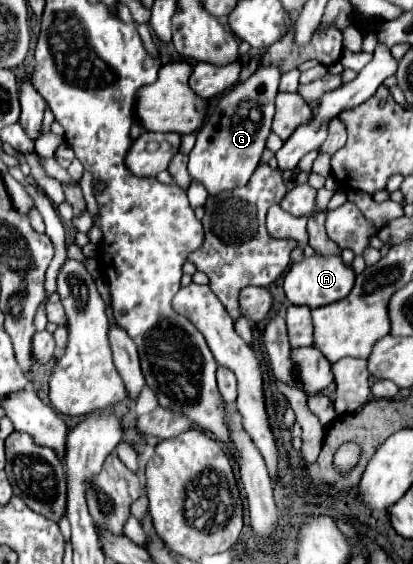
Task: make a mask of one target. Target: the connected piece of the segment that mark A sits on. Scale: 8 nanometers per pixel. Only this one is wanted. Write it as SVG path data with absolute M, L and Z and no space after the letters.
M311 256L291 266L291 270L285 276L283 288L291 304L317 308L317 306L327 306L331 302L345 298L351 292L353 284L355 284L355 272L351 266L343 264L341 256Z

